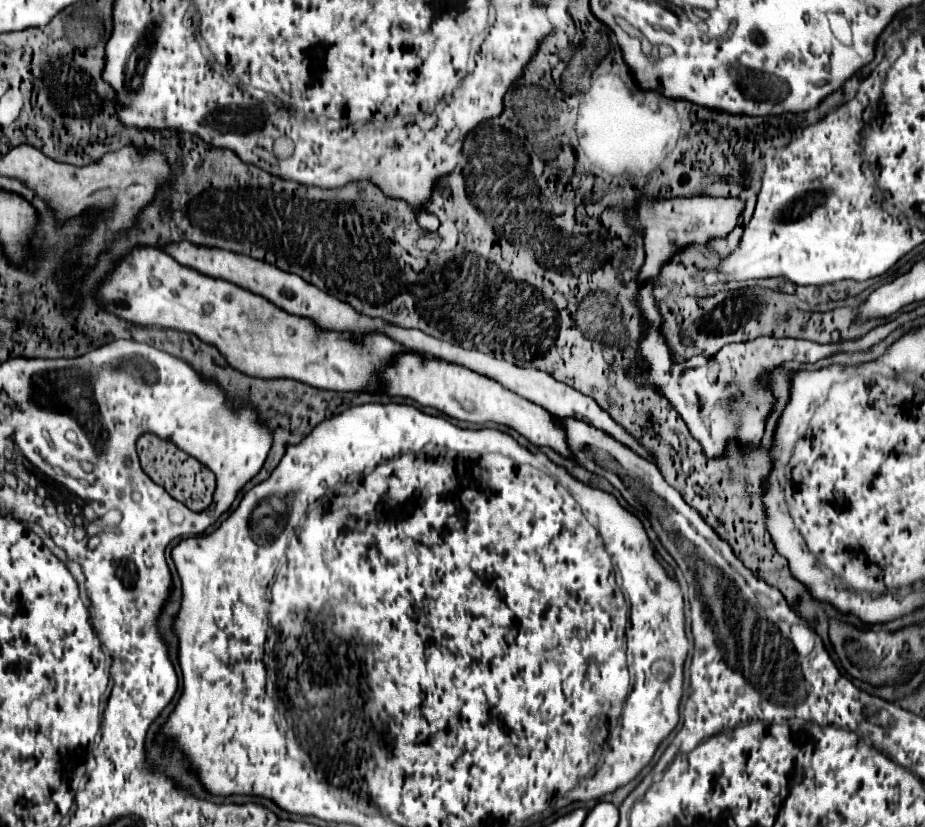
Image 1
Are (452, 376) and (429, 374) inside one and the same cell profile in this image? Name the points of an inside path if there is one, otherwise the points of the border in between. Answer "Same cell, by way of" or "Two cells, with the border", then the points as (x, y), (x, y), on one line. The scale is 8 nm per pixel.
Same cell, by way of (441, 371)

